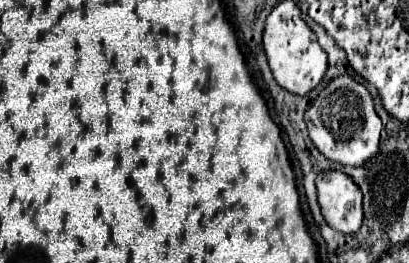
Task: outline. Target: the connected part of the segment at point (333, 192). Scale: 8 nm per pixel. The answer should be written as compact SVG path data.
M321 170L317 180L319 208L327 224L339 232L353 234L361 228L363 206L361 206L361 190L341 170Z

